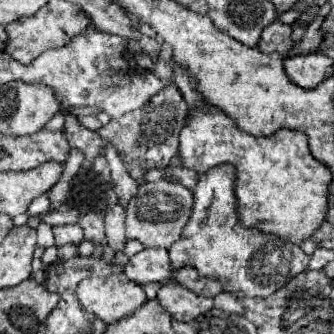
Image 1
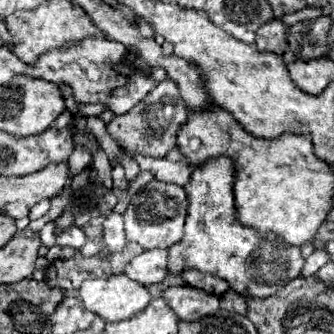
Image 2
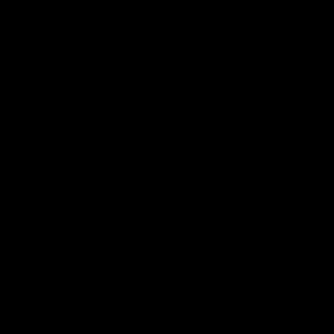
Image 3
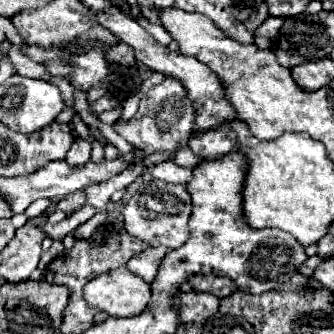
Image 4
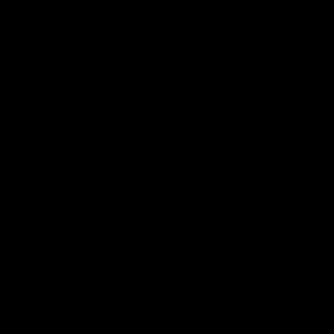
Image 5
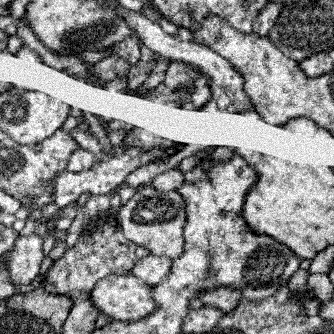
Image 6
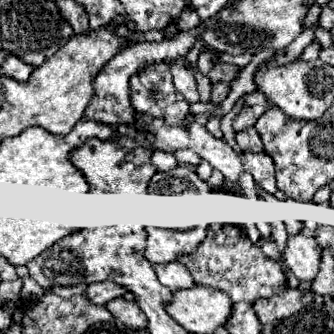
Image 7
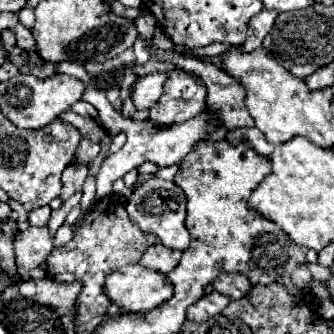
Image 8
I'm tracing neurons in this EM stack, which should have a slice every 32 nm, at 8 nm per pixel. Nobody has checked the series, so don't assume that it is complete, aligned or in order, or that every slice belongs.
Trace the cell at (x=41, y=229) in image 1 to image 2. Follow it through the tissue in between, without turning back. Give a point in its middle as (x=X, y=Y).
(x=47, y=234)

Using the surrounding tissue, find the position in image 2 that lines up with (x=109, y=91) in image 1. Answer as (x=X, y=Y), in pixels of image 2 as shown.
(x=111, y=91)

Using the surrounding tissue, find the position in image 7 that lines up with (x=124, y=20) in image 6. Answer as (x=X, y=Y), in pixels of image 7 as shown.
(x=214, y=27)

